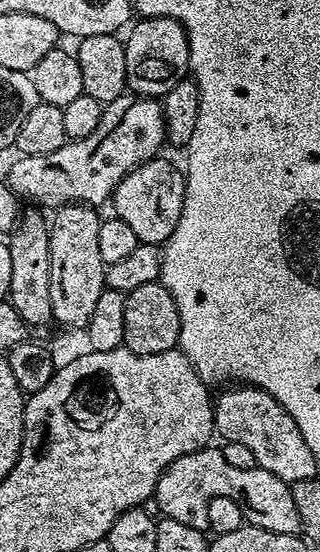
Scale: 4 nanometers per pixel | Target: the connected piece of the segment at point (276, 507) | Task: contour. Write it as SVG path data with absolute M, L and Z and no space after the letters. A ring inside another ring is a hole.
M206 447L185 453L161 473L153 496L162 516L176 519L189 527L206 530L207 507L211 499L226 497L239 503L246 522L263 531L296 534L301 528L295 499L291 499L290 482L271 475L266 469L243 471L223 459L220 448ZM214 448L214 449L213 449Z

